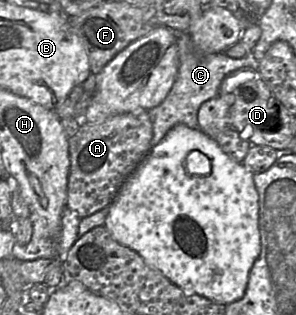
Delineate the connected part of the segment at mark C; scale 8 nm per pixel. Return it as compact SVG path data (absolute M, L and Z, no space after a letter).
M173 32L178 46L178 74L164 101L148 111L153 128L152 148L159 144L167 132L177 124L184 124L191 129L198 129L197 115L201 104L218 96L223 80L240 69L257 70L258 65L258 61L251 53L240 59L230 58L224 53L201 54L194 49L188 32Z

